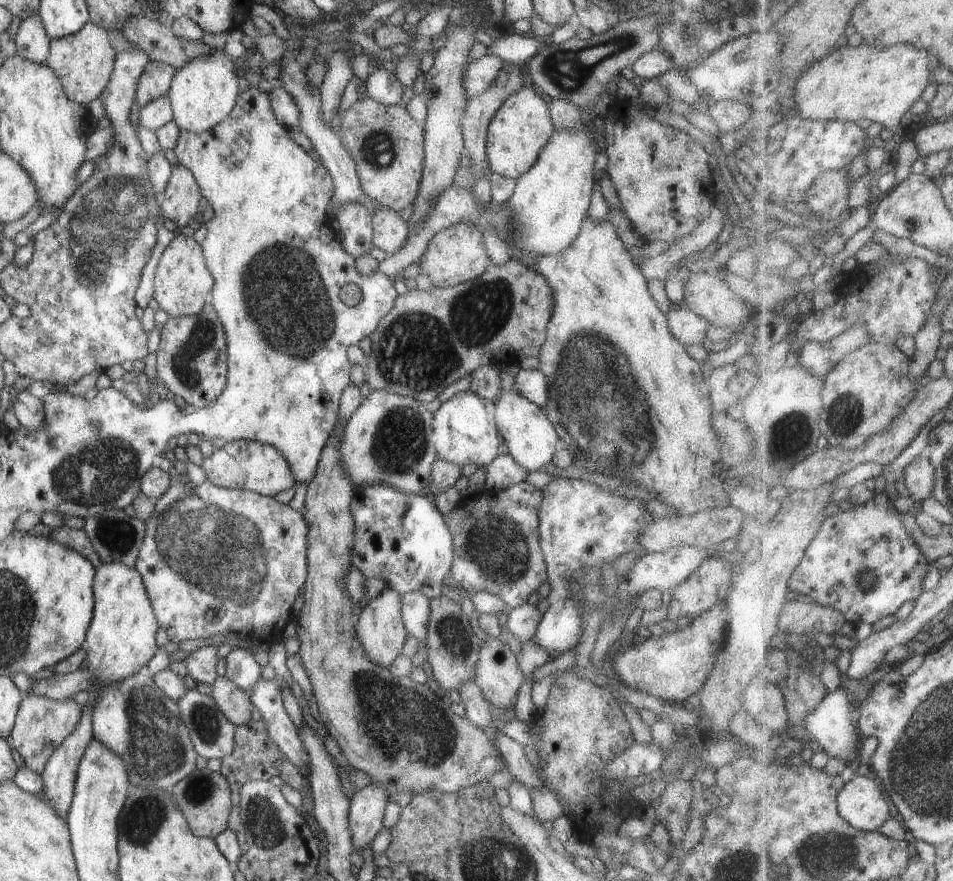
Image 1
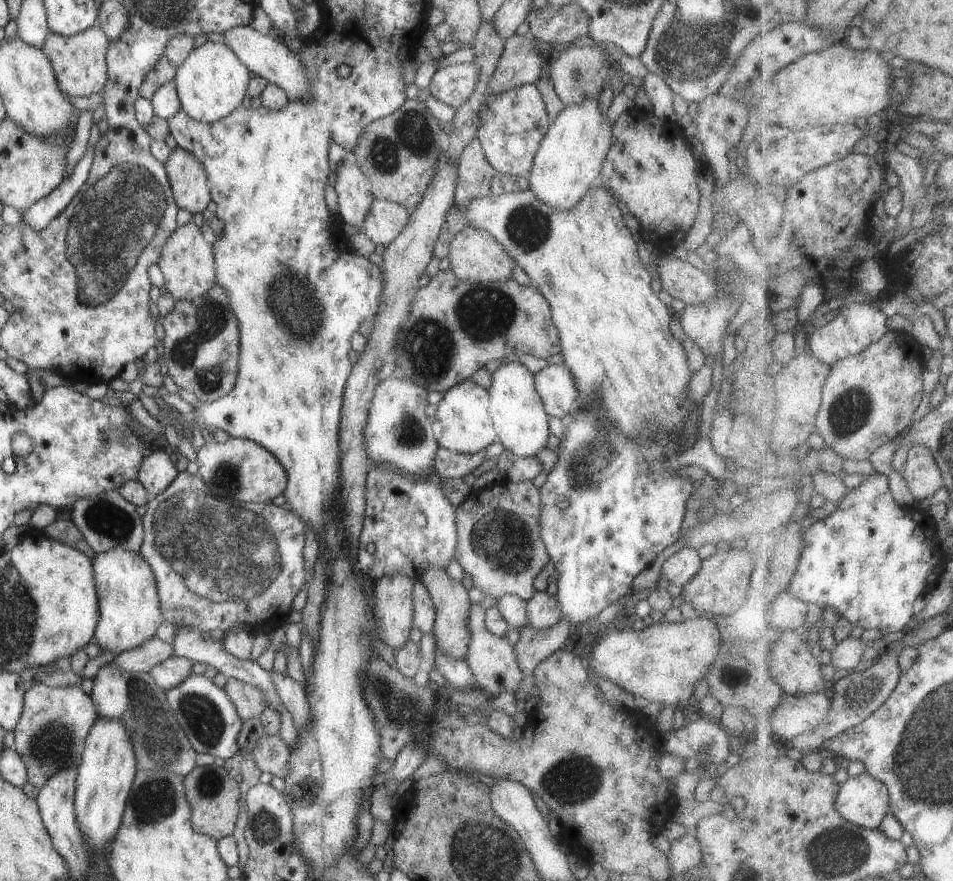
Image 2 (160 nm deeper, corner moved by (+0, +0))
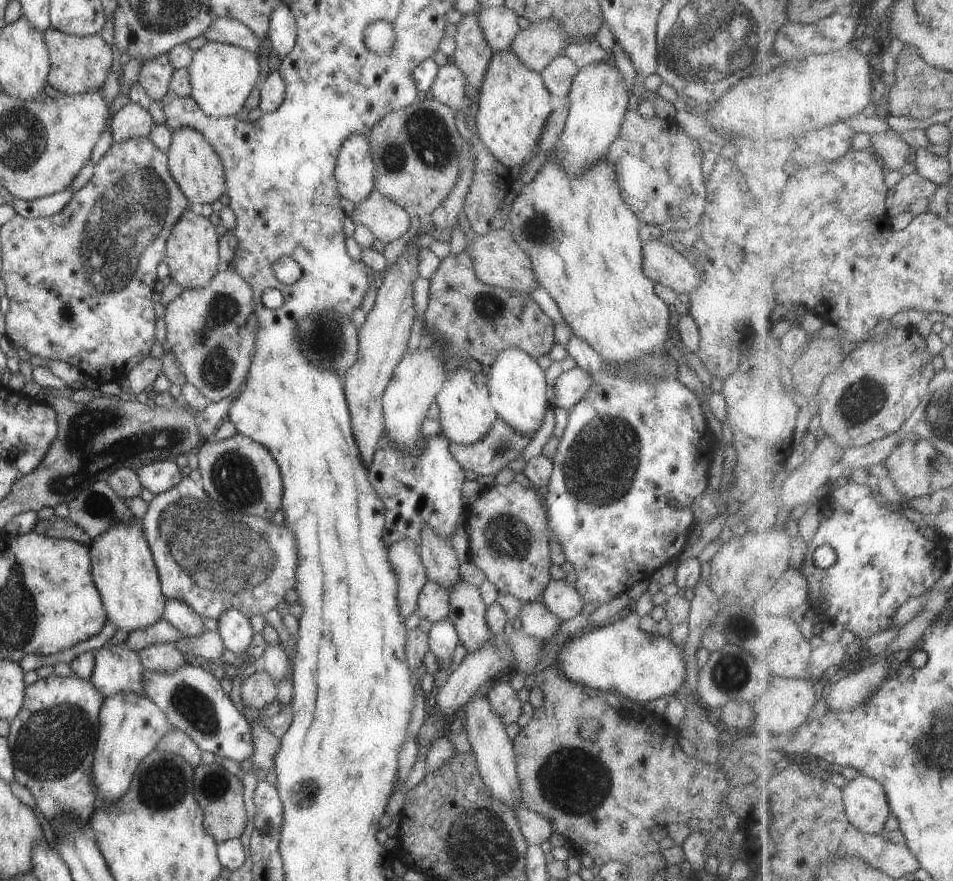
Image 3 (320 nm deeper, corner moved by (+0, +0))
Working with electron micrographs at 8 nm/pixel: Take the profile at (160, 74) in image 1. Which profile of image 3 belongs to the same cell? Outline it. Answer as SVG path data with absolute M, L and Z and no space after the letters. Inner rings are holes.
M166 53L158 54L142 64L137 83L156 104L166 93L173 71L174 68L171 66Z

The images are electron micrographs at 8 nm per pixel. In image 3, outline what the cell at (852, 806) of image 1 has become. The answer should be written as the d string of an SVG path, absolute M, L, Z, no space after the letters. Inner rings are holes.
M859 775L842 789L849 820L861 832L883 833L893 815L884 786L871 777Z

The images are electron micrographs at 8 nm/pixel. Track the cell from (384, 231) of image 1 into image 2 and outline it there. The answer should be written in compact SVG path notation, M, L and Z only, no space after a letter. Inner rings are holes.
M374 199L361 224L363 234L374 245L386 247L405 226L410 211L387 199Z

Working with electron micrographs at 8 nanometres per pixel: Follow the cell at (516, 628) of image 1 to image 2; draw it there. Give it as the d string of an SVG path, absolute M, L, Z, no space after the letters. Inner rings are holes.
M535 591L529 600L526 600L525 626L540 629L553 626L562 616L555 596L547 591Z

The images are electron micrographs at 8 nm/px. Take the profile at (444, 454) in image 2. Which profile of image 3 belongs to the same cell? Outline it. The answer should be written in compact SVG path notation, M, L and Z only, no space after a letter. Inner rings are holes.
M496 416L489 430L473 444L449 443L448 447L464 470L471 470L478 475L495 475L510 460L519 458L532 435L518 433Z

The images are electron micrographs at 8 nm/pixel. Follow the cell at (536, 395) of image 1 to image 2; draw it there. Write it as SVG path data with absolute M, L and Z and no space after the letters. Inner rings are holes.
M563 364L547 365L534 374L534 387L543 403L543 410L547 416L556 416L564 420L576 400L577 389L570 370Z

